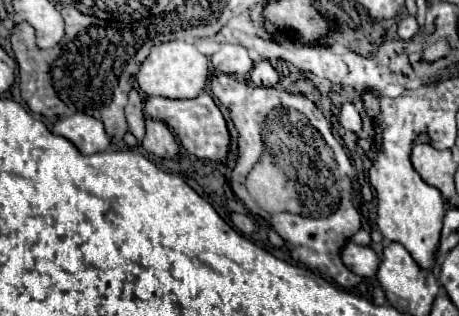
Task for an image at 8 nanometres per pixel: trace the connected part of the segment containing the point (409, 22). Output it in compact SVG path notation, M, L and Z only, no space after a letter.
M407 16L399 22L397 34L401 40L411 40L413 36L417 36L417 32L419 32L419 26L417 26L417 20L413 16Z

